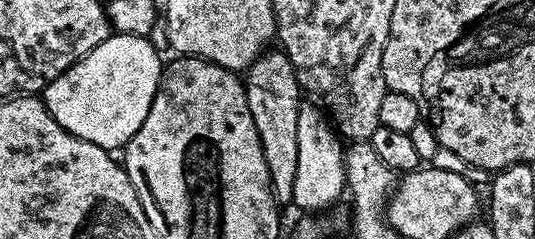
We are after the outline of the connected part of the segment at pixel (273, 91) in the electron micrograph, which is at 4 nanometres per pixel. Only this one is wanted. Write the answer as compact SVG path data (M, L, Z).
M269 49L247 69L243 82L247 109L251 109L255 129L259 129L259 141L263 145L263 157L267 161L267 173L271 177L273 198L281 205L294 202L295 168L299 165L299 109L303 102L297 70L284 51Z

